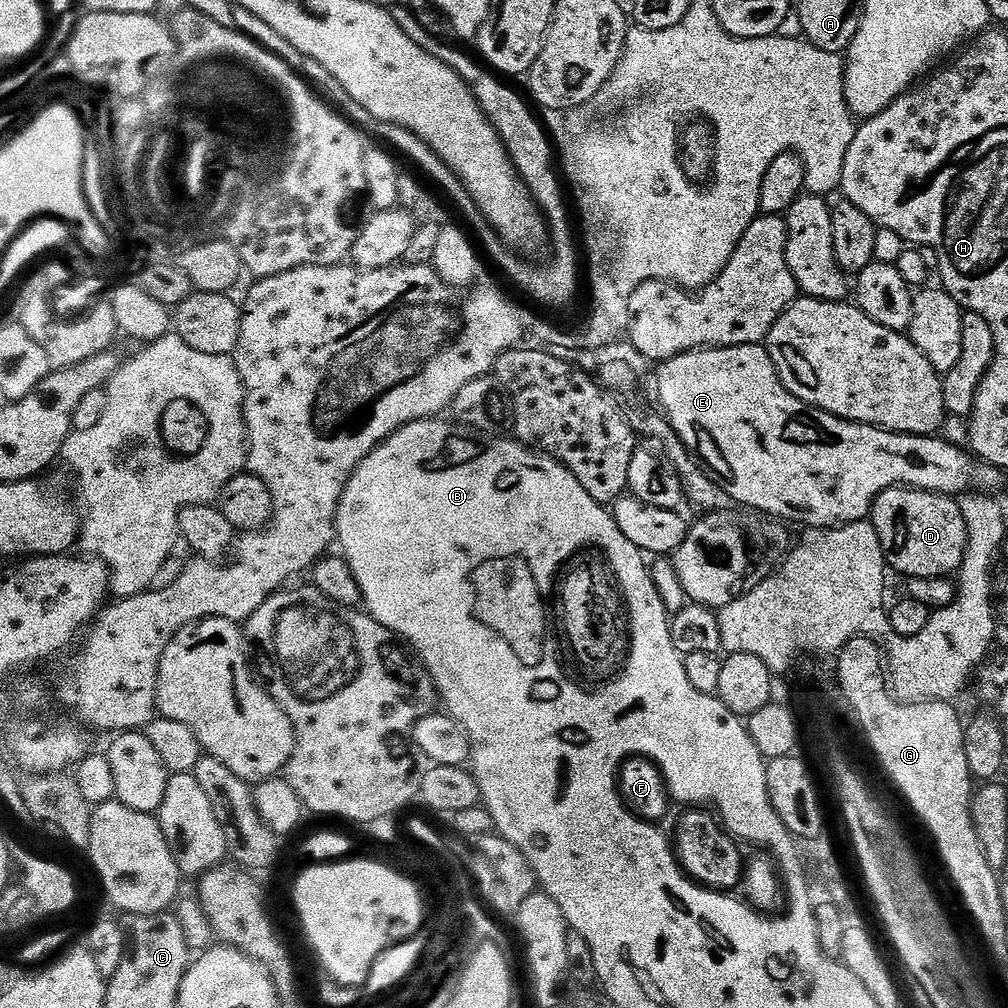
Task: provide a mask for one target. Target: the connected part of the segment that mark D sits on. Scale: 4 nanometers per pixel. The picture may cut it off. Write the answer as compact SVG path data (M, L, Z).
M888 488L874 502L870 513L870 522L878 530L882 542L884 563L889 569L901 572L904 578L921 576L922 578L951 577L959 573L962 558L966 554L968 531L966 518L962 518L959 503L953 497L944 496L941 492L922 492L919 488Z

